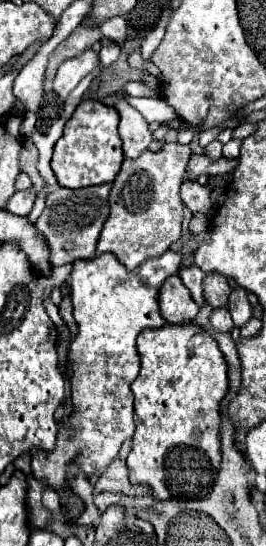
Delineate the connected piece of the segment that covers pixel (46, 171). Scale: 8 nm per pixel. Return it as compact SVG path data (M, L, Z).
M61 112L49 126L45 126L45 128L35 128L35 130L31 132L31 136L29 136L29 140L31 140L31 142L37 146L37 150L39 150L37 170L39 170L41 178L45 180L45 184L47 184L49 190L55 190L55 188L57 188L57 180L55 180L55 174L53 174L49 162L51 162L53 146L55 146L57 138L63 134L63 128L65 128L67 120L69 120L69 118Z

